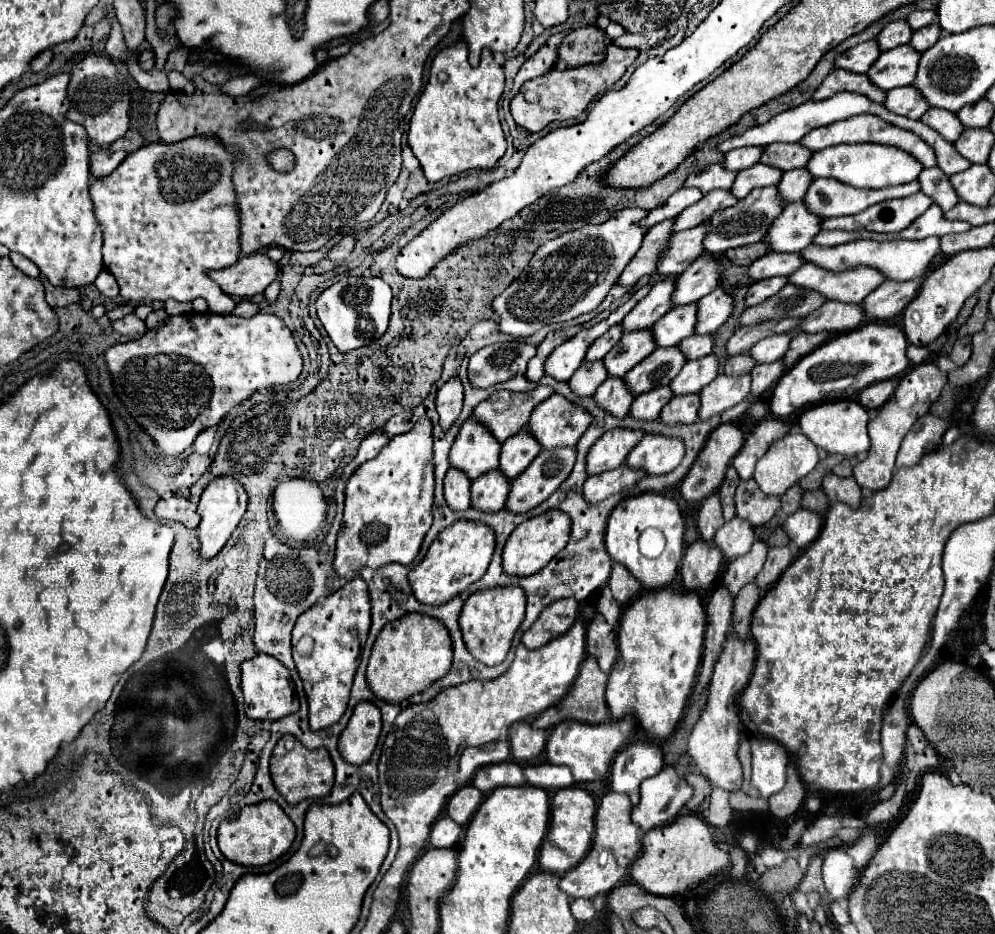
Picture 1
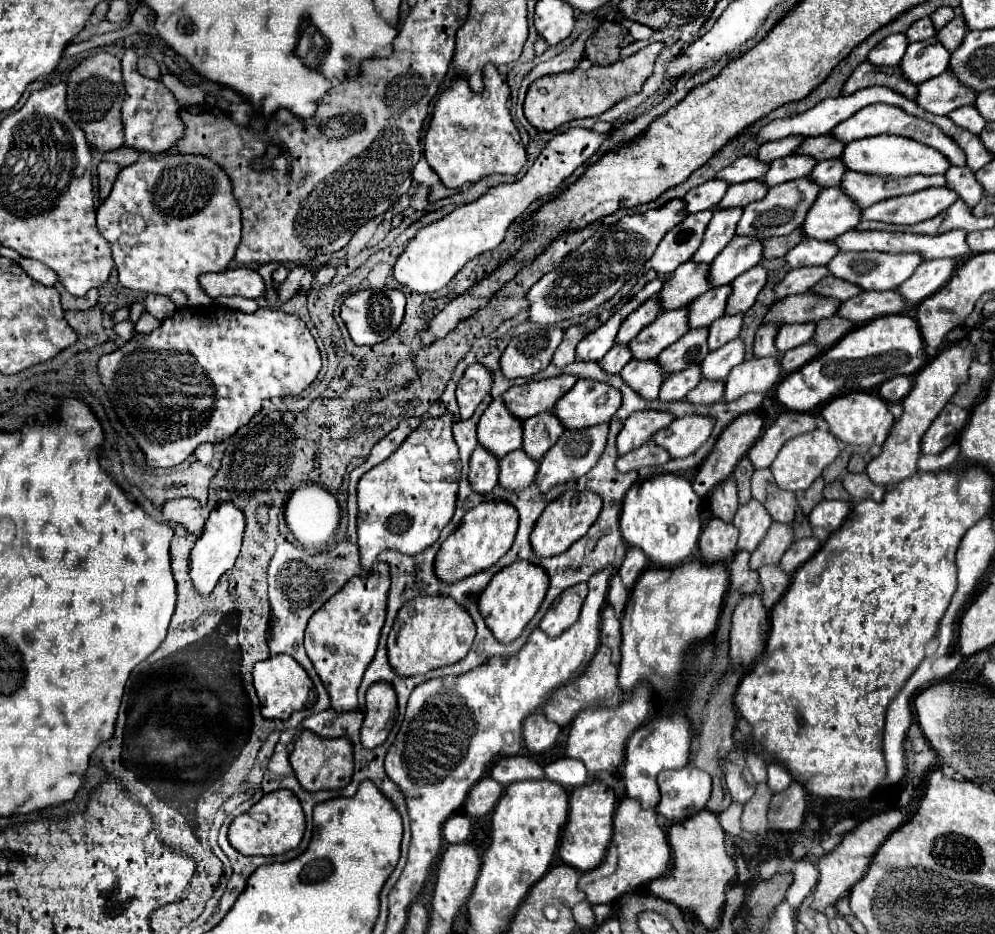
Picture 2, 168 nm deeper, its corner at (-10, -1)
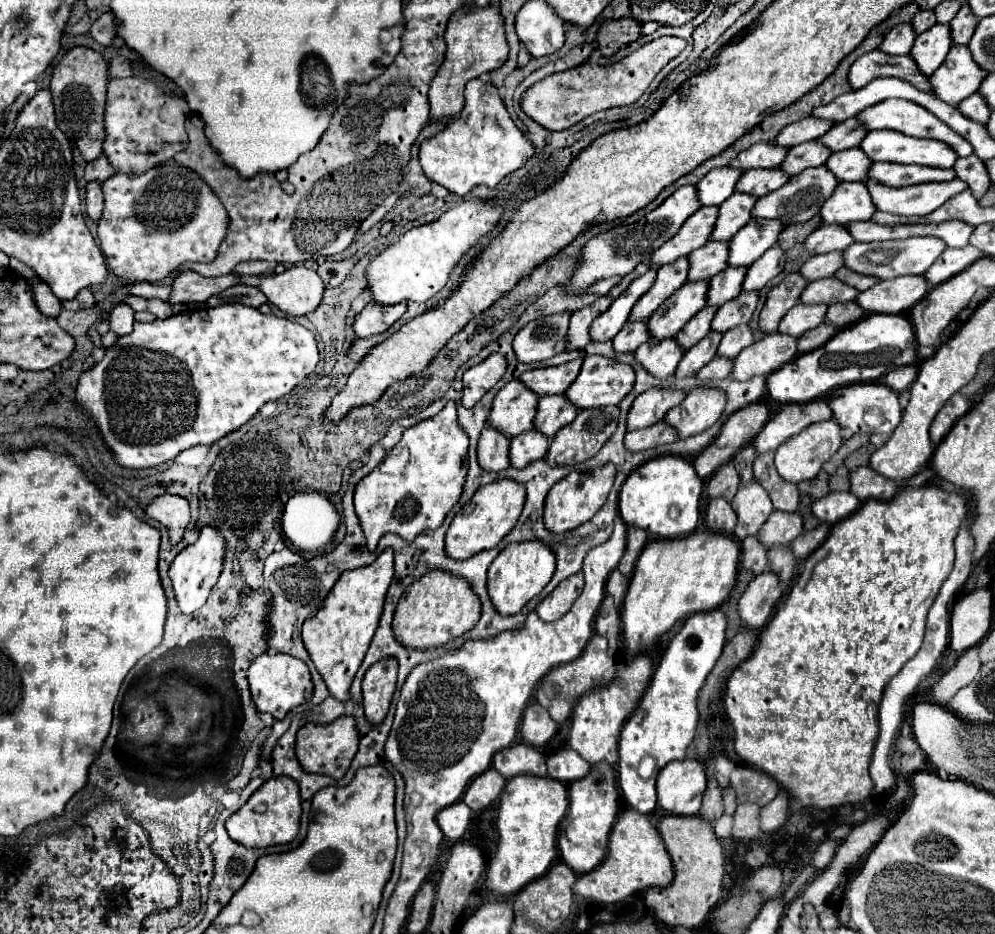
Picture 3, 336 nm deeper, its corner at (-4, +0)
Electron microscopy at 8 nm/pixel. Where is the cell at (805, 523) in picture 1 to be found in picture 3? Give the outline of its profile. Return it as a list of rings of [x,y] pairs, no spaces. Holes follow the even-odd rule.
[[[830,492],[812,504],[812,512],[820,522],[836,524],[860,508],[860,500],[852,492]]]

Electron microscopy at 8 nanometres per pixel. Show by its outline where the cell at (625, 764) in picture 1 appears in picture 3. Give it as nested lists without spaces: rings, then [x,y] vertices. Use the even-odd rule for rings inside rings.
[[[722,608],[692,614],[682,630],[672,638],[638,708],[622,728],[622,736],[618,742],[618,784],[626,802],[642,814],[650,814],[656,806],[656,774],[660,772],[660,768],[664,768],[672,760],[682,760],[696,736],[696,726],[700,720],[696,698],[700,688],[704,686],[706,676],[722,654],[724,642],[726,614]],[[644,756],[656,758],[656,770],[648,780],[640,778],[636,772],[638,762]]]

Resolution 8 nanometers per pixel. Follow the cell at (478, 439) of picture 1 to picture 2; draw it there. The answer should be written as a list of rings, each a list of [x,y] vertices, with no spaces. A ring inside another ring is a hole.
[[[498,397],[482,413],[478,421],[476,437],[486,451],[490,451],[496,459],[502,459],[510,451],[520,449],[522,423],[518,423],[516,417],[512,417],[508,409],[504,409],[504,403]]]

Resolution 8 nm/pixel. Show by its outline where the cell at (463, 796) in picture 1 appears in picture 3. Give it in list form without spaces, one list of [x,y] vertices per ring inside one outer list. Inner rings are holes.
[[[490,768],[490,770],[482,772],[482,776],[476,776],[472,780],[472,784],[468,786],[462,800],[472,810],[484,810],[490,802],[494,802],[500,796],[504,784],[506,784],[506,778],[498,770]]]

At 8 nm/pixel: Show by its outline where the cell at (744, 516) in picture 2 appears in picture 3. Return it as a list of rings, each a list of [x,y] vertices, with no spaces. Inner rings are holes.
[[[758,482],[742,486],[732,500],[732,508],[738,514],[738,524],[734,528],[734,536],[738,540],[744,540],[746,536],[756,536],[762,524],[774,512],[768,492]]]

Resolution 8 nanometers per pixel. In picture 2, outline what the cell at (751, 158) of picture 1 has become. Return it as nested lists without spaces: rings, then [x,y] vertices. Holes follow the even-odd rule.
[[[788,137],[784,141],[774,141],[774,143],[768,143],[768,145],[760,145],[760,149],[756,153],[756,159],[764,161],[764,163],[770,163],[774,159],[792,155],[792,149],[796,149],[796,145],[800,141],[802,141],[800,137]]]

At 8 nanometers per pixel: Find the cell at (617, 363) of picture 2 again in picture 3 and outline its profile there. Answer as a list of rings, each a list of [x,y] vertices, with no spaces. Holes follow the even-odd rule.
[[[638,320],[638,322],[628,322],[616,336],[614,336],[614,350],[616,352],[634,352],[640,344],[650,340],[648,332],[648,322]]]

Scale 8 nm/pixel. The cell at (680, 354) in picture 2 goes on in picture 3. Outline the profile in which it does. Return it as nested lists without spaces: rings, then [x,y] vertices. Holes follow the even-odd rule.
[[[714,306],[702,308],[702,310],[700,310],[694,318],[690,318],[690,322],[678,332],[676,340],[684,346],[684,350],[692,348],[696,342],[700,342],[700,340],[710,332],[710,322],[712,322],[716,310],[718,310],[718,308],[714,308]]]

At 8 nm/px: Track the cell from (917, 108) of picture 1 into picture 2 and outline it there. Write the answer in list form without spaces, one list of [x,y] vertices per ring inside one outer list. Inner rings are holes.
[[[944,71],[938,77],[932,77],[932,81],[924,81],[924,85],[918,85],[916,103],[918,107],[934,113],[934,115],[948,115],[952,109],[958,109],[962,105],[972,105],[976,99],[976,93],[968,91],[960,81],[954,81],[954,75],[950,71]]]

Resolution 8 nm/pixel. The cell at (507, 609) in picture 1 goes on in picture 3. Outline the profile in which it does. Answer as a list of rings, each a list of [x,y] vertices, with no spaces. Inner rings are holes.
[[[526,540],[526,542],[514,542],[506,546],[490,564],[488,568],[488,592],[494,600],[494,606],[502,614],[518,614],[526,602],[542,592],[542,588],[550,582],[550,576],[556,568],[556,554],[550,546],[538,542],[538,540]]]

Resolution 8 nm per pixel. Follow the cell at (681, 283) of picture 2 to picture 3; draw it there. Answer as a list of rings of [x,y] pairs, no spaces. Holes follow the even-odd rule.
[[[708,242],[690,256],[688,280],[710,280],[728,266],[728,242]]]

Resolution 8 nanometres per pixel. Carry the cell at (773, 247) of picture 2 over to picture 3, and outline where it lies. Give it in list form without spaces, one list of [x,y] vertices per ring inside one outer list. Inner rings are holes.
[[[816,214],[812,220],[808,220],[808,222],[790,224],[790,226],[786,226],[786,230],[780,234],[778,244],[780,244],[784,250],[788,250],[788,248],[792,248],[794,244],[804,242],[820,224],[822,224],[822,222],[820,222],[820,216],[818,216],[818,214]]]

